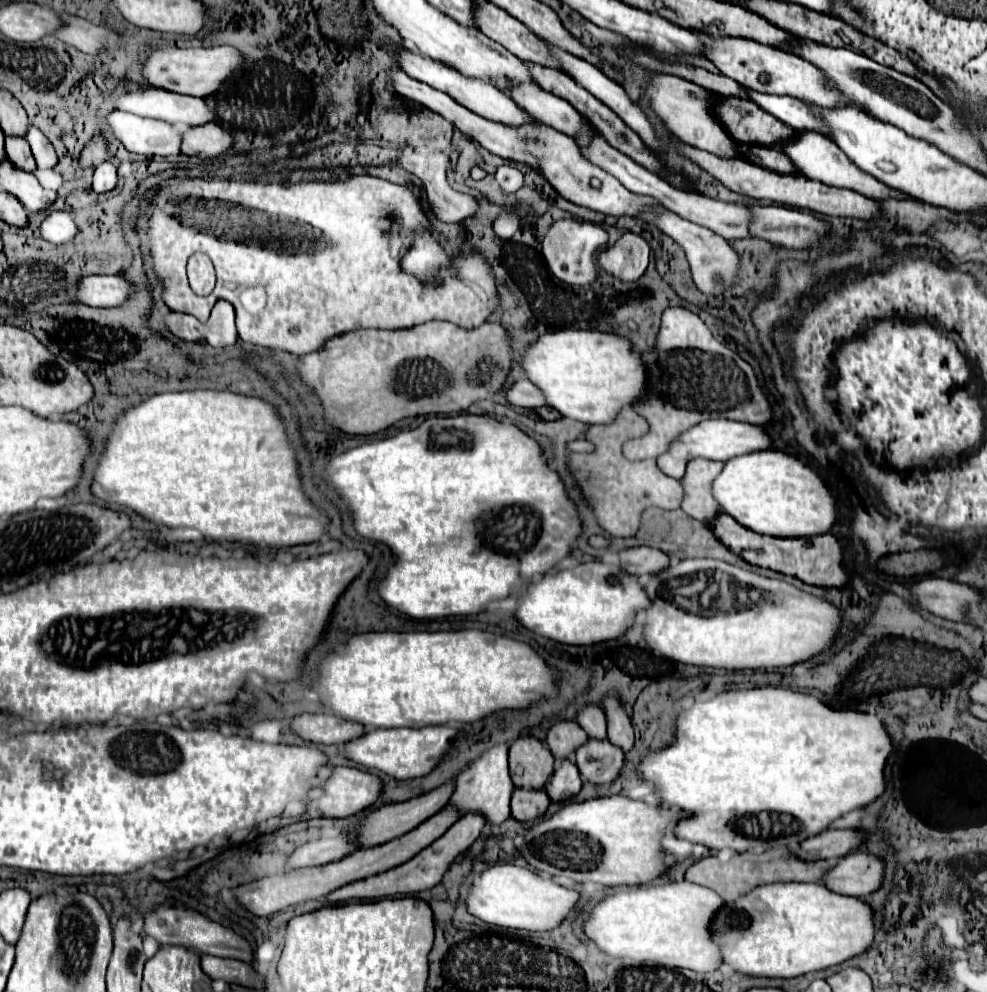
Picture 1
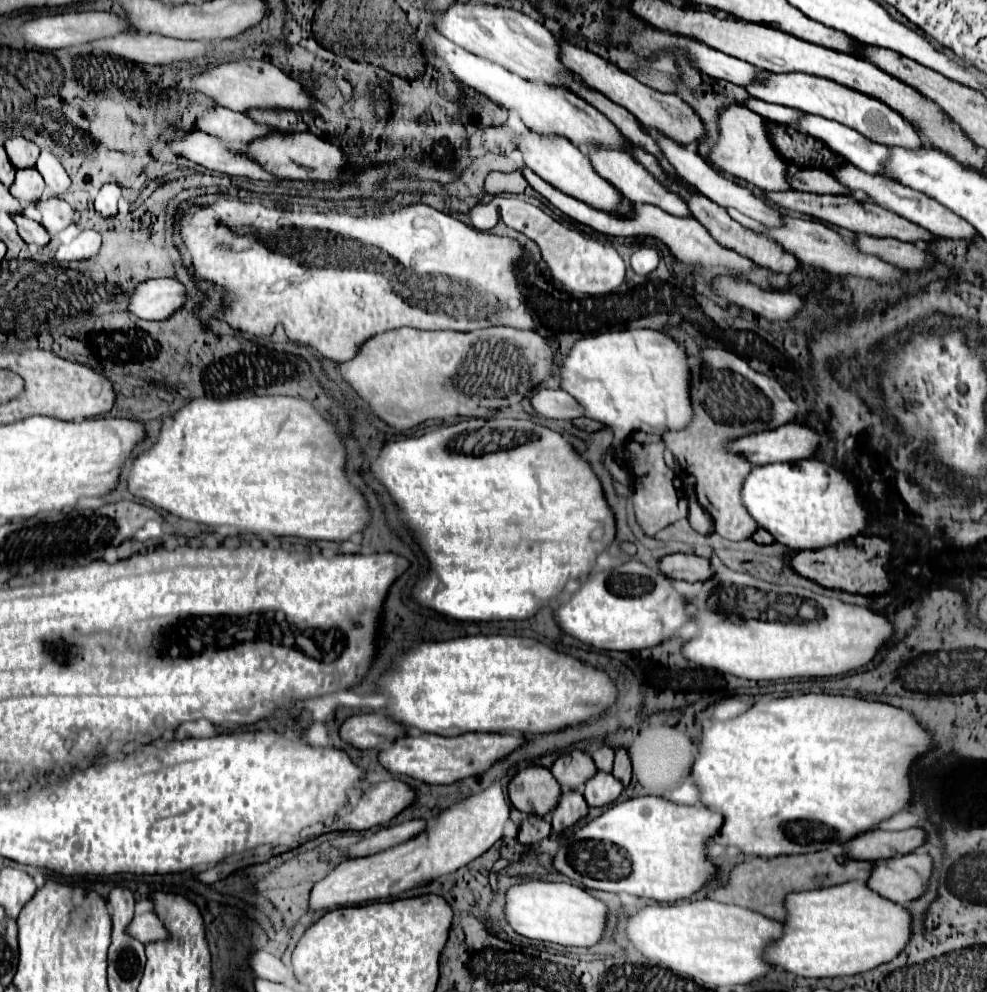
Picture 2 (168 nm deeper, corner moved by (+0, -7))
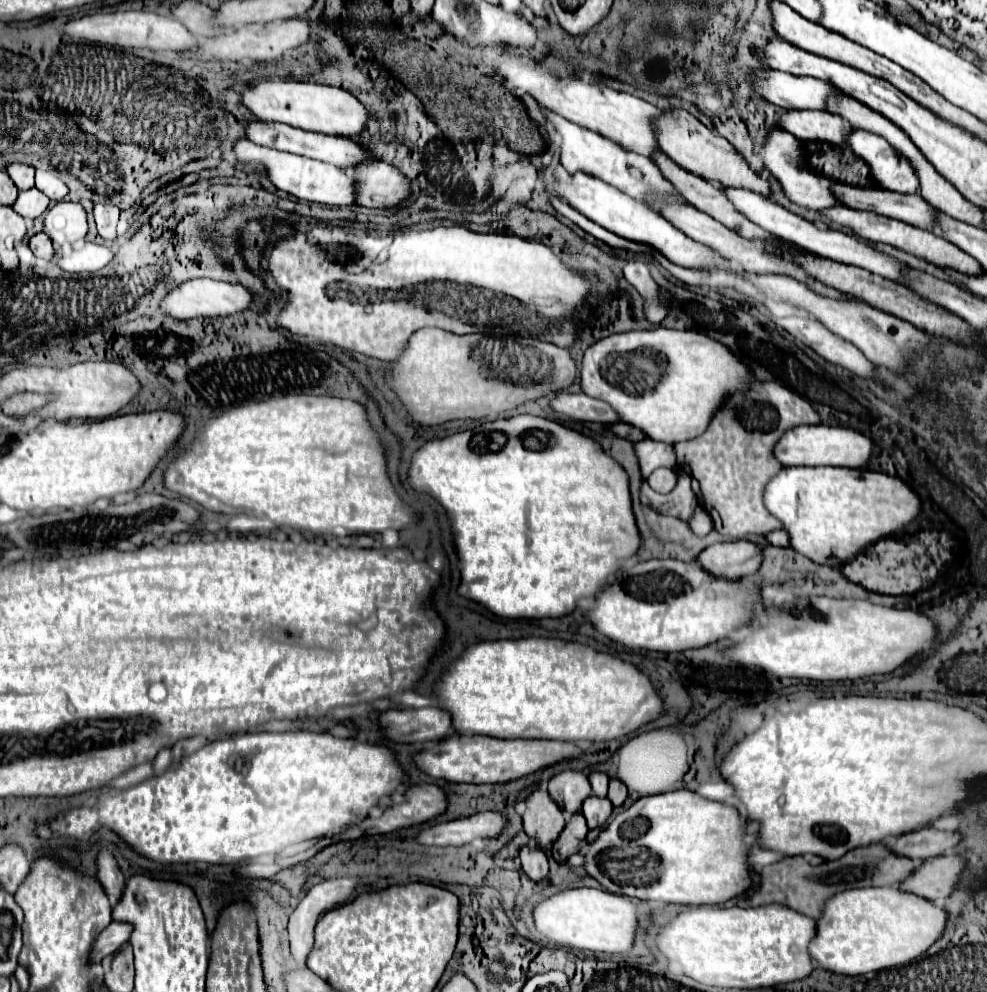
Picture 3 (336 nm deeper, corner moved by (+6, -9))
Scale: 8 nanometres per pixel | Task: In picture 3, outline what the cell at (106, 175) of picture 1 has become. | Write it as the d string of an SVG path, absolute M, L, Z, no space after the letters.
M96 203L94 205L94 219L98 225L98 233L102 239L116 239L116 223L118 223L120 209L108 203Z

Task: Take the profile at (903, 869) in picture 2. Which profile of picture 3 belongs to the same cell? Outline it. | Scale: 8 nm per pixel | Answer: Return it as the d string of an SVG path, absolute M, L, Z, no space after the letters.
M940 855L924 861L920 869L900 885L900 889L922 895L934 903L942 903L954 893L964 869L966 861L960 855Z

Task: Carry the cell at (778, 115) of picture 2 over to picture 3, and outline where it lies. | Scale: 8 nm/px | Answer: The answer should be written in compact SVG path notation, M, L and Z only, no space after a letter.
M786 111L782 115L780 127L802 141L826 141L836 145L846 145L848 135L854 127L840 115L828 111Z

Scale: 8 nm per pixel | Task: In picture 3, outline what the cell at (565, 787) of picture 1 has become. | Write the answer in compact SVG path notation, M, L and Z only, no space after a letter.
M582 813L572 815L572 819L568 821L568 825L564 827L564 831L560 833L558 841L552 847L552 855L558 863L566 863L566 859L572 853L578 853L580 843L586 839L588 835L588 827L586 827L586 819Z

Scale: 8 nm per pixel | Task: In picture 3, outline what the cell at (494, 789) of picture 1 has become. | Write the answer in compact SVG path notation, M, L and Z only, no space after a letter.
M344 877L344 879L326 879L314 885L306 897L298 903L294 913L290 915L288 933L290 933L290 951L300 967L306 967L306 957L312 951L314 927L320 913L334 909L350 899L352 889L360 883L360 877Z

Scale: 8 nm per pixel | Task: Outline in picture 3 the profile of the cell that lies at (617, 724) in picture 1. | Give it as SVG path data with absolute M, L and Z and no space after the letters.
M612 779L610 781L610 791L608 791L608 799L612 801L614 807L620 807L628 797L628 791L624 787L624 783L620 783L618 779Z

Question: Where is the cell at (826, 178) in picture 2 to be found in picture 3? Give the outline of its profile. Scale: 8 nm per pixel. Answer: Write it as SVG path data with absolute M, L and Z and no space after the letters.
M834 183L832 189L836 197L852 209L872 211L872 213L892 217L908 225L916 225L920 229L932 231L934 207L930 207L918 193L900 195L888 189L878 189L878 187L862 189L862 187L848 187L844 183Z

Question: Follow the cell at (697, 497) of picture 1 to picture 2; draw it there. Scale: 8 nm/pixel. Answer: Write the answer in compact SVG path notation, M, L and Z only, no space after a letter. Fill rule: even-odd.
M708 347L692 357L690 375L690 403L694 411L692 421L686 425L686 429L668 429L662 439L682 471L696 477L698 503L712 515L714 531L730 541L750 539L758 525L740 503L740 485L750 473L752 465L736 455L726 453L726 443L744 433L766 431L790 423L796 415L796 405L778 381L750 369L744 359L718 347ZM736 463L740 465L740 477L734 477Z

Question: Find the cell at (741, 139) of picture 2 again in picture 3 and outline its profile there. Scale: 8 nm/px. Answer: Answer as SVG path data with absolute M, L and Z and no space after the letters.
M776 129L768 135L768 141L764 143L762 149L762 159L764 165L770 169L770 173L782 183L784 193L790 201L802 205L802 207L810 207L810 209L828 209L834 205L842 205L836 195L832 195L832 179L824 179L822 175L816 175L814 171L808 169L806 159L804 159L804 147L800 147L800 139L792 137L788 131L784 129Z

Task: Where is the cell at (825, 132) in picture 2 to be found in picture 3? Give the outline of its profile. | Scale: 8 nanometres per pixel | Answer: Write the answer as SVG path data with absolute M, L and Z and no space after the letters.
M856 129L848 137L848 147L868 163L874 181L890 191L898 193L916 193L920 187L920 179L916 179L916 171L912 171L908 159L900 155L884 137Z

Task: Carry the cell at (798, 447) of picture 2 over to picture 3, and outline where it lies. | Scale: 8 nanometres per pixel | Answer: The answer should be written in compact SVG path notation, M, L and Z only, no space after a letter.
M802 425L786 431L786 435L778 441L774 449L780 463L790 465L834 465L834 467L866 467L872 459L872 441L844 427L828 427L828 425Z

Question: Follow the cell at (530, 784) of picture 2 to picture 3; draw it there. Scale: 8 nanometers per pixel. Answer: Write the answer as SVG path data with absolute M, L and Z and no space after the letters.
M534 791L526 799L526 811L522 819L524 833L534 839L542 851L548 851L552 847L556 835L560 835L560 829L564 829L566 823L564 813L546 791Z

